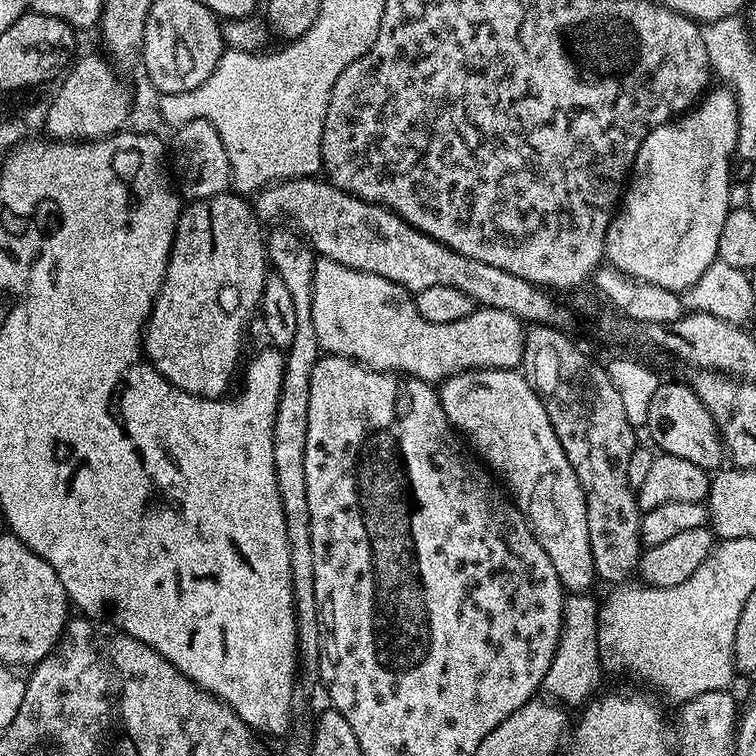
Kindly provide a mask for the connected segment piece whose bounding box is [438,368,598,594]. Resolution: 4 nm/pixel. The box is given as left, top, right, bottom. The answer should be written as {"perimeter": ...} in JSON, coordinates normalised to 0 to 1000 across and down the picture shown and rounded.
{"perimeter":[[[631,487],[622,492],[608,492],[586,504],[579,517],[585,542],[590,542],[590,553],[623,589],[628,602],[669,642],[671,655],[693,681],[693,688],[702,696],[717,728],[722,728],[728,737],[747,784],[776,784],[778,776],[790,771],[791,763],[786,754],[786,733],[780,733],[772,649],[765,638],[765,627],[759,627],[759,616],[754,616],[749,606],[749,595],[743,595],[743,585],[738,585],[738,574],[733,574],[733,563],[728,563],[718,529],[701,511],[692,491],[676,487]]]}

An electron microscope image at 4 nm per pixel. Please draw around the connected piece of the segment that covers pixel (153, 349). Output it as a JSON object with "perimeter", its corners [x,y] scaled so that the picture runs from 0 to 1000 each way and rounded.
{"perimeter":[[[299,253],[271,265],[255,265],[239,279],[217,376],[206,392],[188,446],[189,470],[214,500],[246,521],[274,529],[284,529],[300,520],[296,517],[312,492],[328,427],[340,417],[349,369],[357,358],[351,333],[351,303],[344,303],[347,296],[335,271],[323,265],[327,263],[321,258]]]}

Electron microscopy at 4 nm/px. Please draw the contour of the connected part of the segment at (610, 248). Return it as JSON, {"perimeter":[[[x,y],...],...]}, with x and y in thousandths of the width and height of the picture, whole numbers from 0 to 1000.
{"perimeter":[[[943,115],[909,151],[901,151],[882,164],[860,172],[849,193],[844,193],[833,237],[815,283],[802,304],[799,321],[803,348],[833,368],[902,389],[913,378],[918,378],[918,373],[923,373],[929,362],[934,362],[934,352],[950,343],[950,315],[955,315],[955,299],[964,282],[963,210],[968,201],[971,206],[975,200],[979,183],[979,147],[974,128],[967,115],[952,115],[958,116]]]}

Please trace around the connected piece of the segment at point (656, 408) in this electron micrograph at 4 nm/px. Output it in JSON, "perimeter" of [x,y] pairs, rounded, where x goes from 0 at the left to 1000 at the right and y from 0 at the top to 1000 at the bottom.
{"perimeter":[[[876,505],[870,516],[865,516],[854,571],[862,575],[861,586],[880,603],[907,606],[907,611],[918,611],[918,616],[929,616],[933,622],[951,620],[959,612],[960,599],[944,553],[939,553],[939,542],[929,537],[923,521],[918,521],[909,507]]]}

